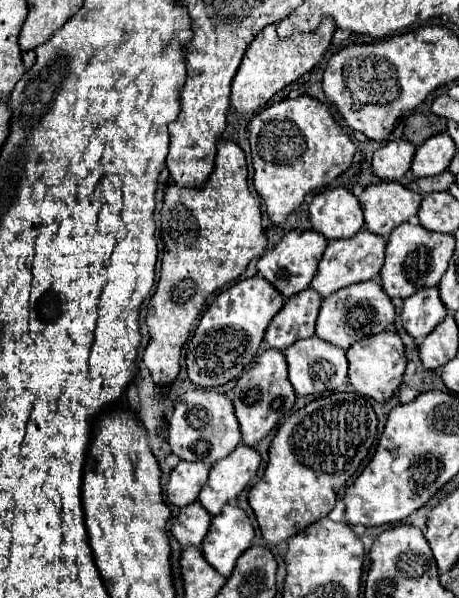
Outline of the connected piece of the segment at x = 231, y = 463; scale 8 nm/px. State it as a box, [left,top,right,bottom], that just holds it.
[198,444,260,516]

